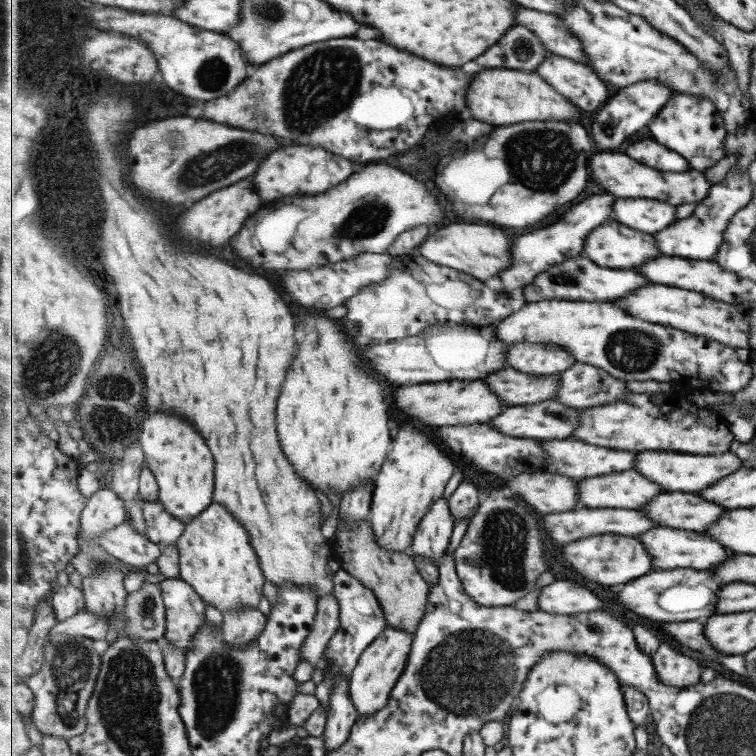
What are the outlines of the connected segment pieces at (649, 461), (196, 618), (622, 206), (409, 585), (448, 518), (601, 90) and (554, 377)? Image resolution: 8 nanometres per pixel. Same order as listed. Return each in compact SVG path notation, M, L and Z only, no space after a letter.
M730 450L720 455L701 455L675 452L675 451L643 451L636 458L635 470L641 474L649 474L653 482L663 486L667 492L699 492L703 488L712 487L719 480L747 466L737 454Z
M165 579L160 586L167 614L165 638L187 653L207 622L205 602L184 579Z
M627 198L615 202L615 216L625 226L641 232L661 232L677 221L677 206L649 198Z
M347 518L339 519L339 531L335 533L335 541L337 537L341 537L339 544L343 546L339 548L339 556L345 562L351 562L351 564L340 564L340 568L348 571L376 594L384 608L385 619L388 620L389 626L416 634L425 617L425 611L428 610L431 586L420 574L413 557L408 553L389 551L389 548L381 547L368 518L356 520L352 526L348 526Z
M440 498L424 516L411 548L417 557L425 557L439 564L441 556L451 546L451 536L455 528L456 520L450 512L448 499Z
M551 54L541 63L537 73L557 90L589 114L604 108L612 99L613 89L590 66L561 55Z
M514 368L501 369L485 380L507 407L537 404L553 399L562 382L561 373L533 376Z

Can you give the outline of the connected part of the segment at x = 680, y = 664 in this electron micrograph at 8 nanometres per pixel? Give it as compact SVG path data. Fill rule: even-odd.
M663 644L659 648L659 652L653 656L653 664L657 666L661 683L671 687L695 686L699 684L703 674L703 666L697 660L677 652L669 644Z

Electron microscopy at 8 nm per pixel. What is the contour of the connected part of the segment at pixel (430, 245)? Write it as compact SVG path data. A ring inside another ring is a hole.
M451 224L439 232L431 231L419 246L420 254L429 261L473 274L479 281L501 276L504 270L511 268L511 250L511 234L507 228L489 224Z

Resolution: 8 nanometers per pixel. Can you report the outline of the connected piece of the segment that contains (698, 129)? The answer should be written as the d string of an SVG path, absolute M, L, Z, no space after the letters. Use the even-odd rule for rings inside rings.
M679 93L653 119L649 128L653 132L652 138L687 158L695 170L707 170L726 156L725 140L728 138L729 128L725 126L724 115L709 99L695 97L691 93Z

